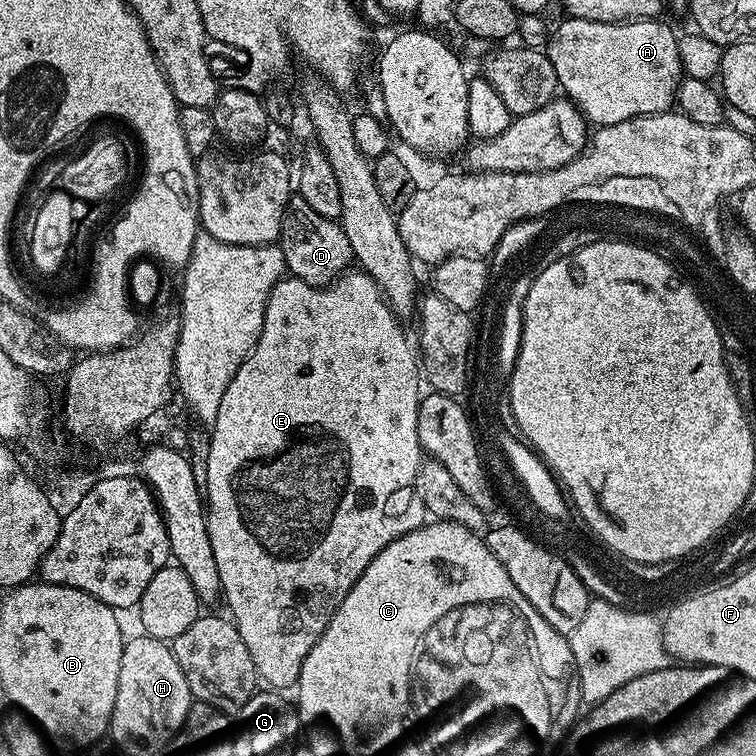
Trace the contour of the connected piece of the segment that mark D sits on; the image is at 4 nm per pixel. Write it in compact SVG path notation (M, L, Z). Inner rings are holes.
M298 194L288 197L288 209L282 218L278 243L284 255L285 269L295 279L304 280L315 288L335 284L338 277L343 276L354 264L350 238L346 238L344 229L335 219L318 214L318 210L310 210L310 202Z

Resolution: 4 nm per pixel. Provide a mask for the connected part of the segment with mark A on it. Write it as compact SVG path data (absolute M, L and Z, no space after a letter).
M568 18L564 24L564 49L561 52L549 51L548 58L554 73L557 75L557 82L562 89L563 95L576 105L584 119L592 126L603 126L605 124L617 124L626 122L635 116L649 116L655 112L667 112L676 104L676 93L680 90L682 79L682 69L680 67L680 55L678 46L680 45L677 33L672 33L672 28L668 24L663 24L663 19L653 18L651 20L623 20L621 24L611 24L610 22L590 22L586 18Z

